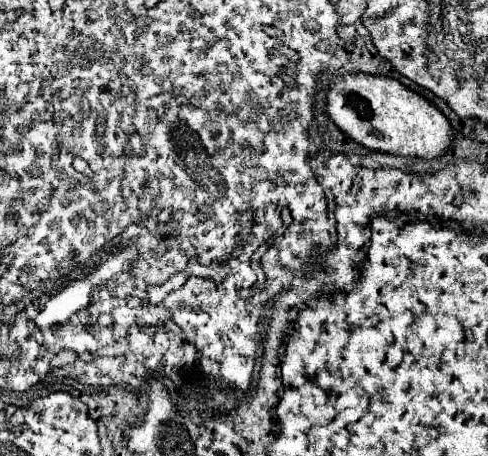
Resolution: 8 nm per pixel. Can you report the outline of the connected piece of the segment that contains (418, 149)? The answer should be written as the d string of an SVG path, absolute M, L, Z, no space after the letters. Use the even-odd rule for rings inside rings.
M369 74L337 76L327 94L327 112L331 120L361 146L417 158L441 158L453 144L453 128L443 112L417 92L405 88L399 80Z

